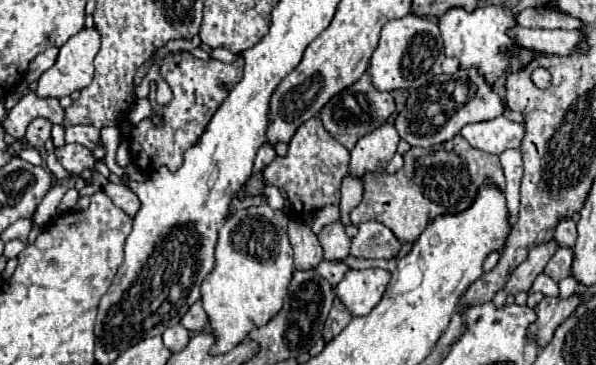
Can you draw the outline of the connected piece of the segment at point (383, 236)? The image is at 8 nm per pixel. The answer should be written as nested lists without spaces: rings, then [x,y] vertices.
[[[378,221],[358,225],[358,235],[352,239],[350,253],[358,259],[396,259],[400,241],[396,235]]]

